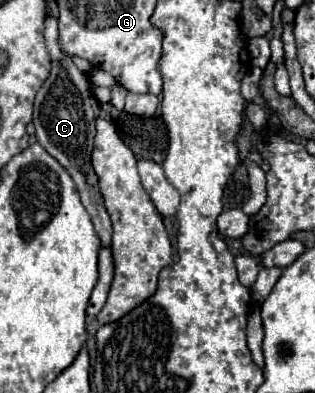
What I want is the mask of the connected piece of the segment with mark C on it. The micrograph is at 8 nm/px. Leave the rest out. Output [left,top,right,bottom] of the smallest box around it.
[32,16,112,248]

